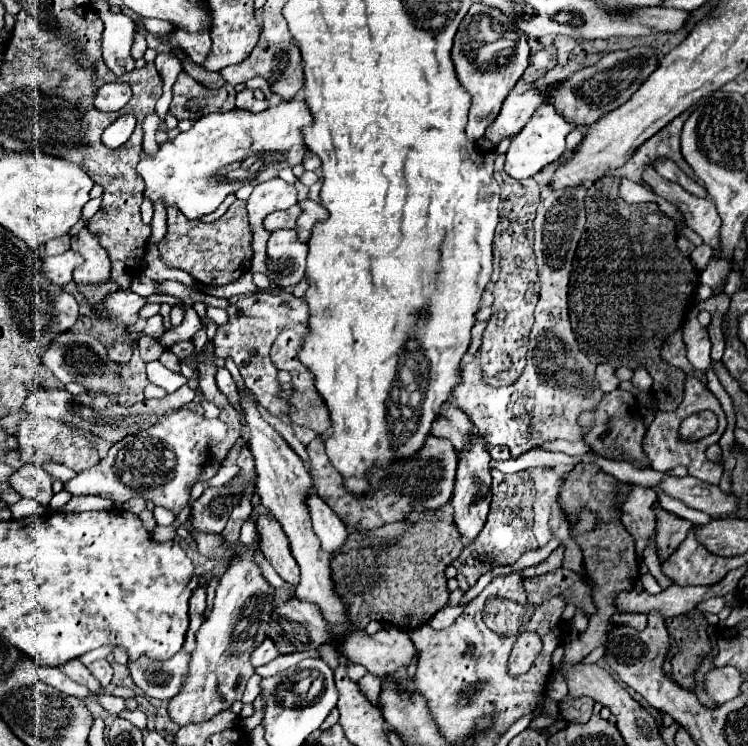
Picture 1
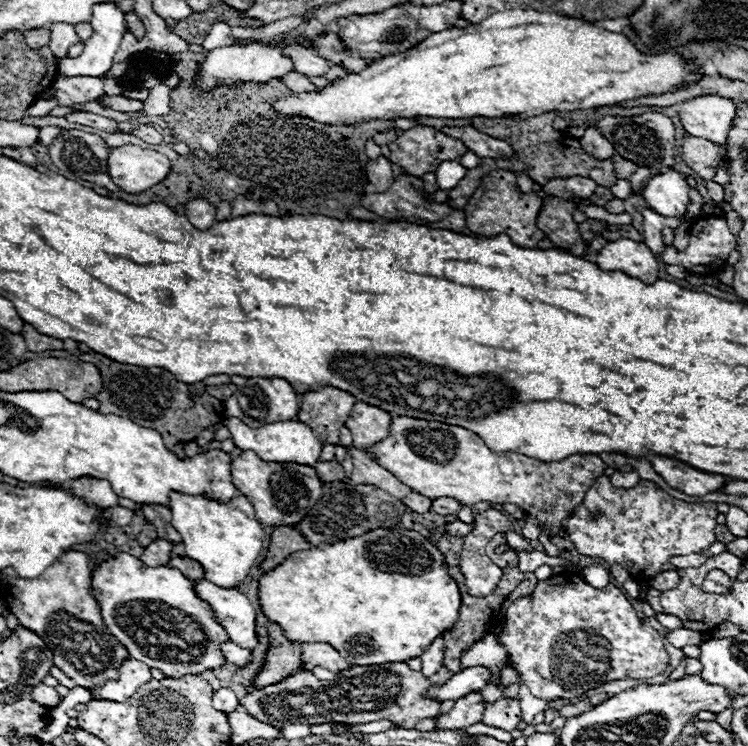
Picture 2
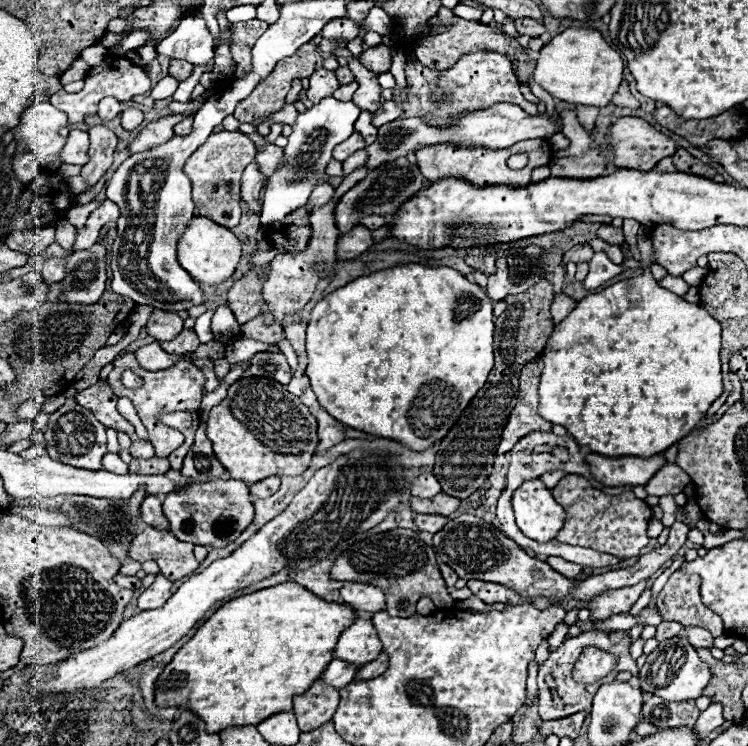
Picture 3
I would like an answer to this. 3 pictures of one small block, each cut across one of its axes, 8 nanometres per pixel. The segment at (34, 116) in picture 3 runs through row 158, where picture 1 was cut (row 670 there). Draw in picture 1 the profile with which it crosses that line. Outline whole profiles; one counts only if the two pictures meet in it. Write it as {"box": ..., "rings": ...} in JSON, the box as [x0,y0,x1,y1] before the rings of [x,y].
{"box":[38,666,90,702],"rings":[[[40,666],[38,676],[40,676],[42,682],[46,682],[48,686],[54,686],[58,692],[82,698],[82,702],[86,702],[86,698],[90,696],[90,690],[86,686],[76,684],[74,680],[70,680],[60,668],[44,668],[44,666]]]}

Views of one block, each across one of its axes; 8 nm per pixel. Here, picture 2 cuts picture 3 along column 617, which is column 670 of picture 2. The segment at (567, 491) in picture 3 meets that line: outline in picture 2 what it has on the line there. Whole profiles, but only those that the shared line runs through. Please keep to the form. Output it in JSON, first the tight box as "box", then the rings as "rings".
{"box":[564,476,716,582],"rings":[[[600,476],[564,528],[580,554],[600,558],[604,564],[620,564],[636,582],[648,582],[646,578],[662,572],[662,564],[670,556],[686,556],[710,548],[716,542],[716,516],[716,502],[682,502],[648,480],[640,480],[628,490],[616,488],[608,476]]]}

